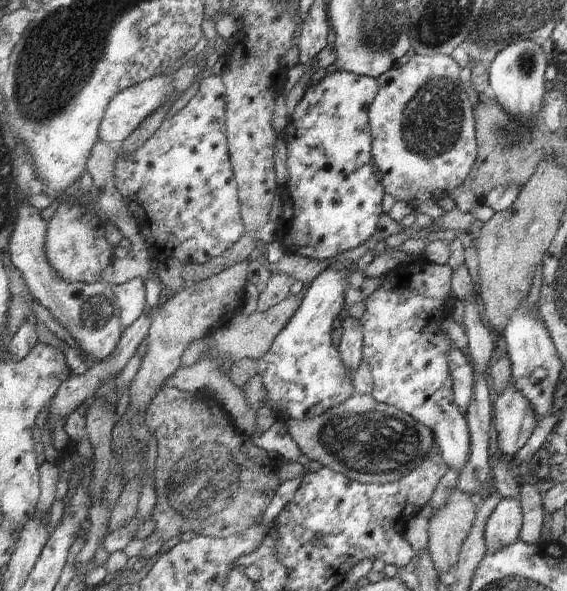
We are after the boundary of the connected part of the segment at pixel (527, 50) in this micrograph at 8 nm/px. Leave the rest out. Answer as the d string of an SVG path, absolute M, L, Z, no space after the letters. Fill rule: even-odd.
M512 40L488 64L489 92L508 116L521 121L522 128L528 120L534 120L542 106L543 74L547 64L541 45L532 40Z

